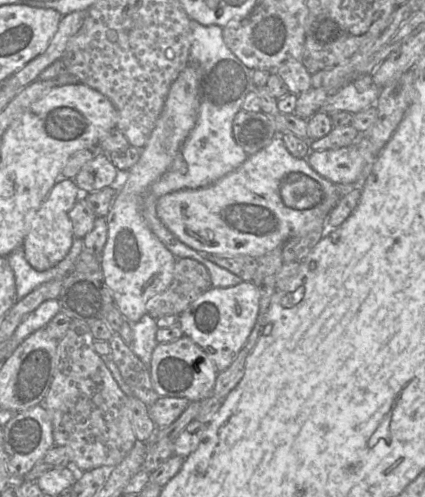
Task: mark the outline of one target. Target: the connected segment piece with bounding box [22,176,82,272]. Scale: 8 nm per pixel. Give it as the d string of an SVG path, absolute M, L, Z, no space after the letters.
M59 177L47 198L30 221L23 241L26 261L37 271L46 271L61 262L71 249L74 234L69 212L82 193L74 179Z

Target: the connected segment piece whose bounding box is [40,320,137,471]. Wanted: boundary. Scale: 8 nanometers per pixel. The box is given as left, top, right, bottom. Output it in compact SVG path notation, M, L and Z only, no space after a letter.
M72 320L65 336L58 342L54 377L46 397L40 404L51 418L54 443L70 447L73 451L72 462L82 471L117 466L137 440L132 428L128 397L120 390L106 367L104 358L94 350L93 342L94 338L88 324L80 320Z

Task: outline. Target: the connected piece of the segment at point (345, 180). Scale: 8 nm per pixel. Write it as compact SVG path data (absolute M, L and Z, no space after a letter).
M355 143L335 150L313 151L307 157L311 168L334 184L360 184L364 158Z

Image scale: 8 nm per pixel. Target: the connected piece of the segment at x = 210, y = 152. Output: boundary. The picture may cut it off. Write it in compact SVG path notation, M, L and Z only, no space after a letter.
M191 19L190 27L192 31L190 62L199 66L201 77L198 118L169 170L145 193L142 202L142 216L150 231L173 254L176 260L194 259L207 268L211 278L211 287L231 287L243 280L183 244L163 225L156 212L156 204L161 196L179 190L209 186L238 168L248 157L233 138L232 124L235 115L241 110L245 97L250 91L252 92L252 85L254 85L252 74L255 70L246 67L227 47L220 26L203 26Z

